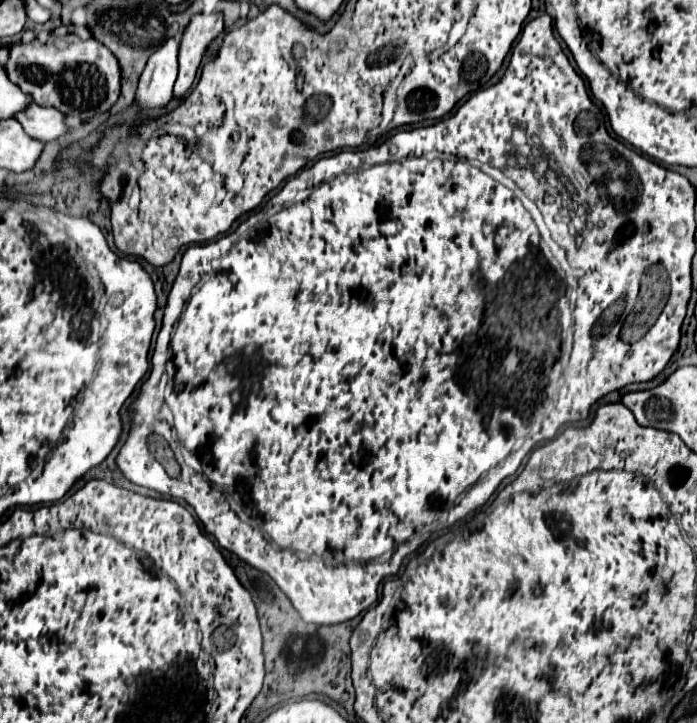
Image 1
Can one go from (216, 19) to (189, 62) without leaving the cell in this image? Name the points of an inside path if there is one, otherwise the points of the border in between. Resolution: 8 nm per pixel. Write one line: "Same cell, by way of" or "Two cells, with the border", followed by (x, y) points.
Same cell, by way of (199, 40)

